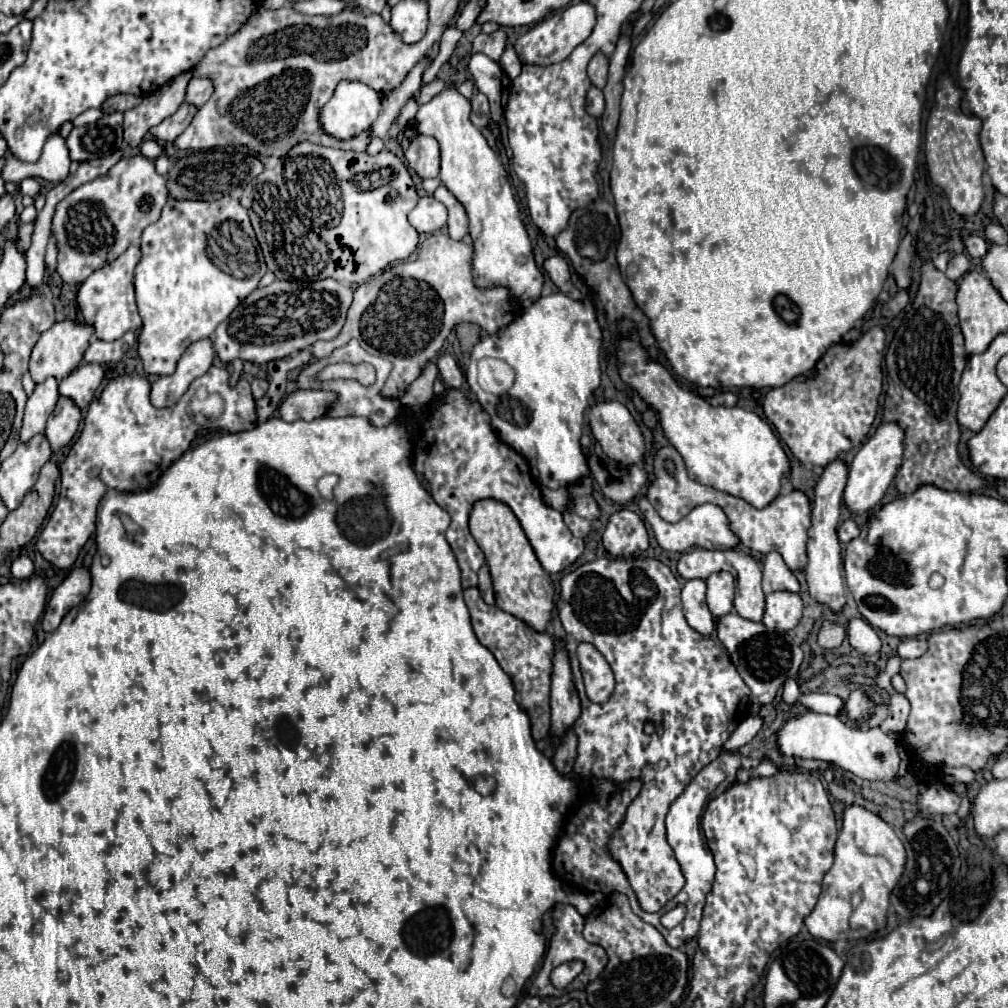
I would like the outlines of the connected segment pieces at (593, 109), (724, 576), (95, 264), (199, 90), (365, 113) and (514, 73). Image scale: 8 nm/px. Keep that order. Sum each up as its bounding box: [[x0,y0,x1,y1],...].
[[585,88,605,118],[707,572,735,618],[53,156,169,284],[185,78,213,108],[319,80,381,140],[499,42,521,78]]

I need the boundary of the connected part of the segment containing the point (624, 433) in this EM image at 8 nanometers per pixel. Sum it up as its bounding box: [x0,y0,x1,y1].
[589,402,645,464]

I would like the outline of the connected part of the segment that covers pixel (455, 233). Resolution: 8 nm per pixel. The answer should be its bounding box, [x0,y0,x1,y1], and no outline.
[435,184,469,240]

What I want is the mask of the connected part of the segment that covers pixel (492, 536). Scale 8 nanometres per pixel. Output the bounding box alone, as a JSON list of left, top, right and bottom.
[469,498,555,632]

